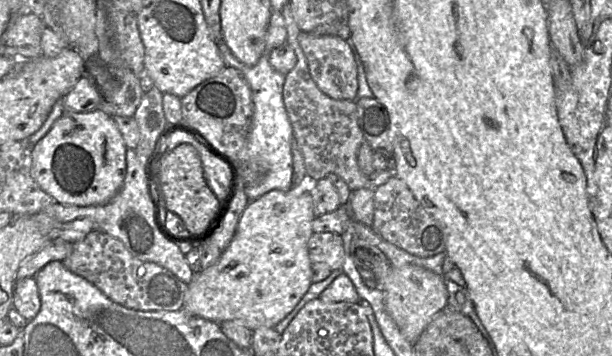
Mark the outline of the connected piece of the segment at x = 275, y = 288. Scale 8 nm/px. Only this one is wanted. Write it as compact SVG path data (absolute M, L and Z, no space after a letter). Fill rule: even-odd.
M298 186L288 191L271 190L251 200L238 222L231 243L221 253L218 262L194 273L187 286L183 309L217 324L238 320L252 331L261 326L274 328L295 308L312 284L312 263L307 244L314 233L312 222L315 217L309 186Z

